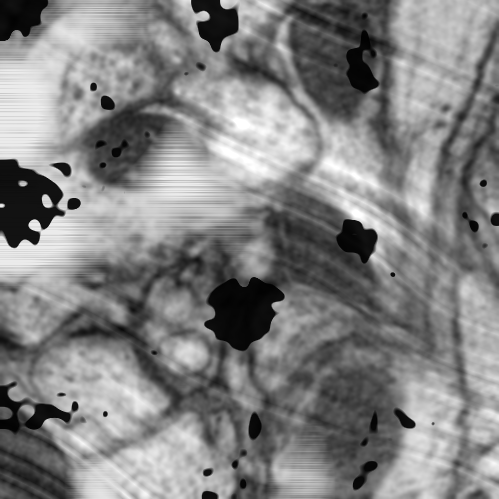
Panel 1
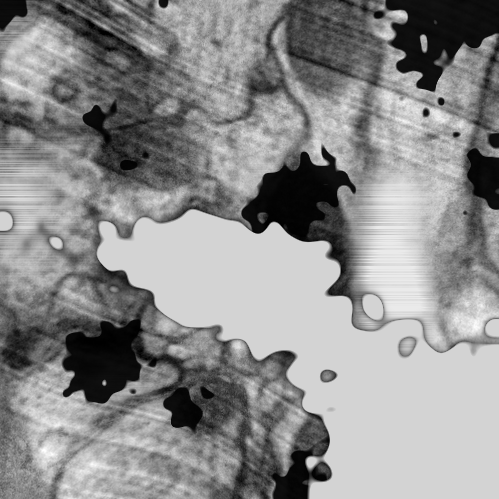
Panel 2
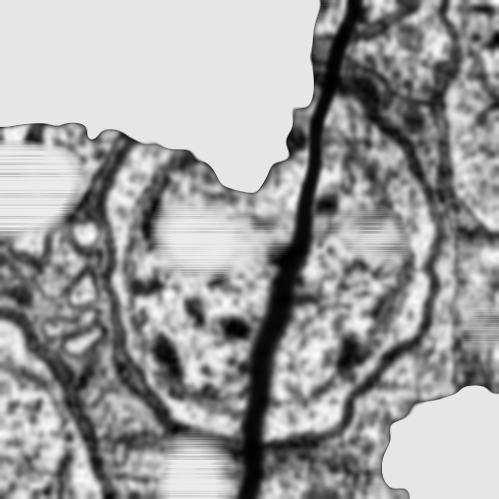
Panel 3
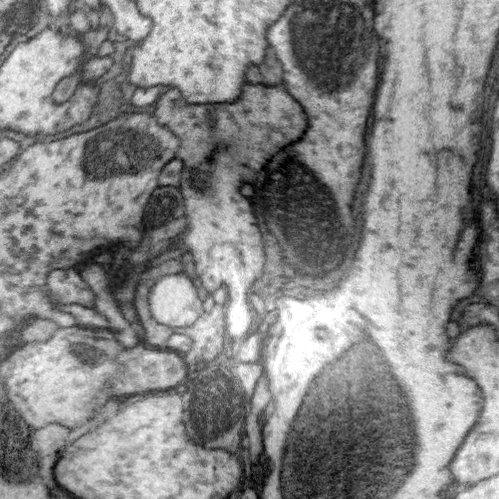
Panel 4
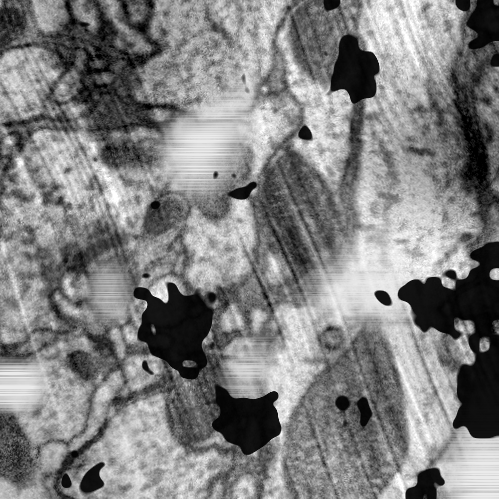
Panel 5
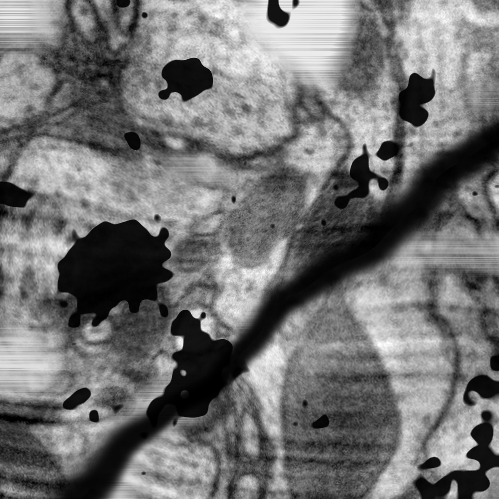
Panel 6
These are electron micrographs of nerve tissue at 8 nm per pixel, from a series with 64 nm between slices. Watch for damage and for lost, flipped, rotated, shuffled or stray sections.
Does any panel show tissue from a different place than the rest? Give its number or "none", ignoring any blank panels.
3

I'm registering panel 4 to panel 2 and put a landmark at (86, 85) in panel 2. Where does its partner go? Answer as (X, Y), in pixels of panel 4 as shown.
(81, 86)

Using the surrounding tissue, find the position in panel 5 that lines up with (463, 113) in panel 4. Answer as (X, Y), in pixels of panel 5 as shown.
(450, 118)

